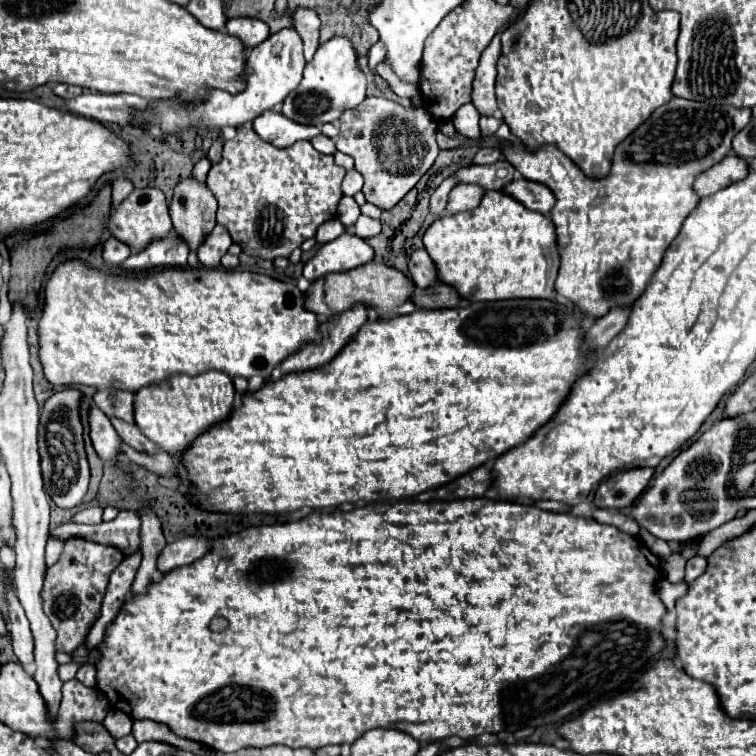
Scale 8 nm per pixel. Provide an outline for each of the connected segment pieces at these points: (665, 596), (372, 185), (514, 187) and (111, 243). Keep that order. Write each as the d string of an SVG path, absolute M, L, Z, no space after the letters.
M666 579L658 581L658 593L660 593L660 599L664 603L664 607L668 611L674 611L674 603L678 597L682 597L686 593L686 583L670 583Z
M366 97L358 107L344 111L338 121L340 121L340 135L336 139L336 149L354 159L356 169L364 177L364 187L362 187L364 199L380 209L392 209L434 165L440 153L440 147L436 143L438 123L432 119L432 115L426 109L404 109L402 105L384 97Z
M516 179L516 181L508 183L504 187L504 193L510 195L510 197L514 197L526 209L540 211L542 215L546 215L552 209L552 205L556 203L554 195L552 195L552 191L548 187L544 187L540 183L526 181L526 179Z
M110 237L110 239L106 239L106 243L104 243L102 257L104 257L104 261L106 261L108 265L120 265L122 261L126 261L126 259L130 257L130 253L132 253L132 251L130 251L130 247L128 247L126 243Z

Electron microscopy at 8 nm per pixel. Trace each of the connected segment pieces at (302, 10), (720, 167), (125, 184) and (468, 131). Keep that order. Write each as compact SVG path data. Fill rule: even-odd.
M298 7L292 13L292 21L294 21L294 29L298 31L298 35L304 41L304 57L306 61L312 61L316 49L318 49L318 37L320 37L320 19L316 15L314 9L308 7Z
M726 155L720 163L702 171L694 181L694 191L698 197L708 197L730 183L736 183L748 175L748 163L740 161L736 155Z
M116 179L112 183L112 207L118 207L122 203L122 199L126 199L132 193L134 185L128 179Z
M468 103L468 105L462 105L462 107L454 113L452 125L454 125L454 129L456 129L460 135L478 141L478 139L482 139L478 119L480 119L480 113L476 111L476 107L474 107L472 103Z

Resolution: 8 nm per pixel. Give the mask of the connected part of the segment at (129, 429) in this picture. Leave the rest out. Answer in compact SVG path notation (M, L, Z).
M112 417L110 421L112 421L116 433L120 435L120 439L122 439L124 443L128 443L128 445L132 445L134 449L144 451L144 453L148 453L148 455L154 455L154 453L156 453L156 443L152 443L148 437L144 437L142 431L140 431L134 423L126 423L126 421L116 419L116 417Z

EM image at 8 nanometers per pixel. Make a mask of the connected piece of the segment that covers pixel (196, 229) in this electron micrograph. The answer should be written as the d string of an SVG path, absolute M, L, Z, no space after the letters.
M192 175L180 179L170 201L170 217L174 229L184 235L190 249L196 251L204 235L216 225L216 199L206 183L196 181Z

